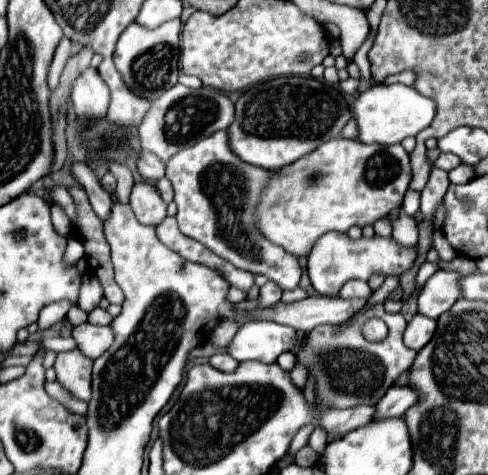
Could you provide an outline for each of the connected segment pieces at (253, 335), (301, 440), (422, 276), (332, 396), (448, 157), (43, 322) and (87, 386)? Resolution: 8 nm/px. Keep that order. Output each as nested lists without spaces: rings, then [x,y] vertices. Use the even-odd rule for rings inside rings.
[[[250,321],[240,327],[228,353],[236,361],[260,361],[274,363],[280,353],[292,351],[298,343],[298,335],[292,327],[274,321]]]
[[[306,425],[306,427],[302,427],[302,429],[296,433],[296,437],[292,439],[290,449],[288,449],[288,455],[290,455],[290,457],[294,457],[296,451],[302,449],[302,447],[308,443],[308,437],[310,437],[310,433],[314,431],[314,427],[316,427],[316,425]]]
[[[424,263],[416,275],[416,289],[422,289],[426,285],[426,281],[438,271],[438,265],[436,263]]]
[[[374,305],[366,311],[356,313],[352,323],[344,329],[334,325],[318,325],[308,335],[308,345],[302,347],[296,357],[308,365],[308,373],[316,379],[316,393],[324,407],[356,407],[356,405],[376,405],[380,397],[394,385],[394,381],[406,373],[416,357],[416,351],[402,343],[402,333],[406,329],[406,319],[402,313],[390,315],[382,305]],[[376,317],[386,321],[388,335],[384,341],[368,341],[362,335],[362,325]],[[320,355],[320,361],[318,361]]]
[[[440,153],[440,155],[438,155],[438,159],[434,161],[434,167],[444,169],[444,171],[450,171],[450,169],[458,167],[460,163],[462,163],[462,161],[460,161],[460,157],[456,157],[456,155],[452,155],[452,153]]]
[[[56,301],[56,303],[50,303],[46,305],[42,311],[40,311],[40,317],[38,317],[38,325],[40,329],[48,329],[52,327],[54,323],[62,321],[68,313],[68,309],[72,307],[72,301]]]
[[[72,349],[72,351],[64,351],[64,353],[56,355],[54,369],[56,369],[58,381],[70,393],[74,393],[82,401],[90,401],[92,364],[93,360],[90,357],[84,357],[84,353],[80,353],[80,349]]]

